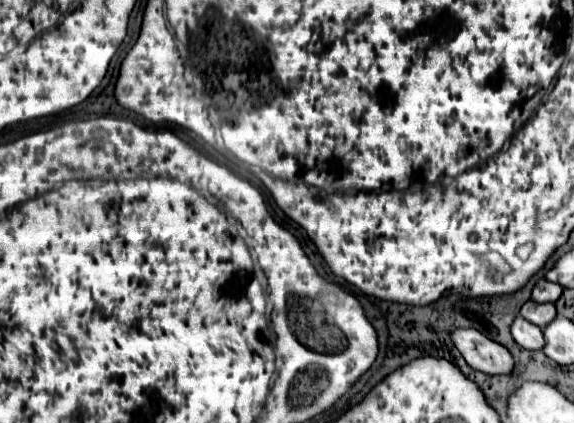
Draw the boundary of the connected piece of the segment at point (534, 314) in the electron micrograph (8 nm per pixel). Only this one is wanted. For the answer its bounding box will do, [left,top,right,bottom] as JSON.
[521,300,557,328]

